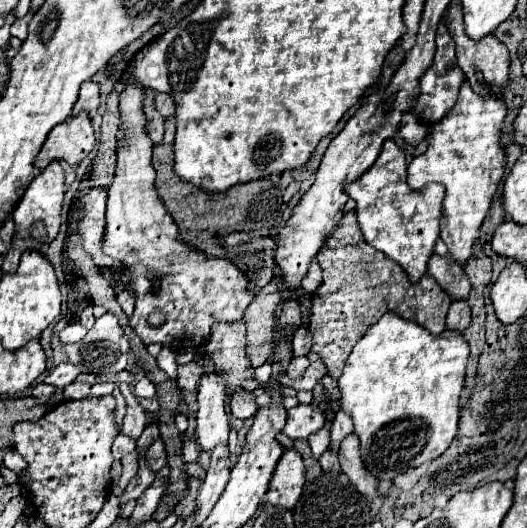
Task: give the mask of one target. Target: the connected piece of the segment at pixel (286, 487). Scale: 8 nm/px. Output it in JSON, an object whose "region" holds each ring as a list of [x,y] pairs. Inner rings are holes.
{"region":[[[294,449],[284,451],[284,455],[278,461],[278,467],[274,471],[274,477],[270,481],[266,501],[274,507],[282,509],[294,509],[298,505],[298,497],[302,495],[304,487],[304,463],[300,453]]]}

